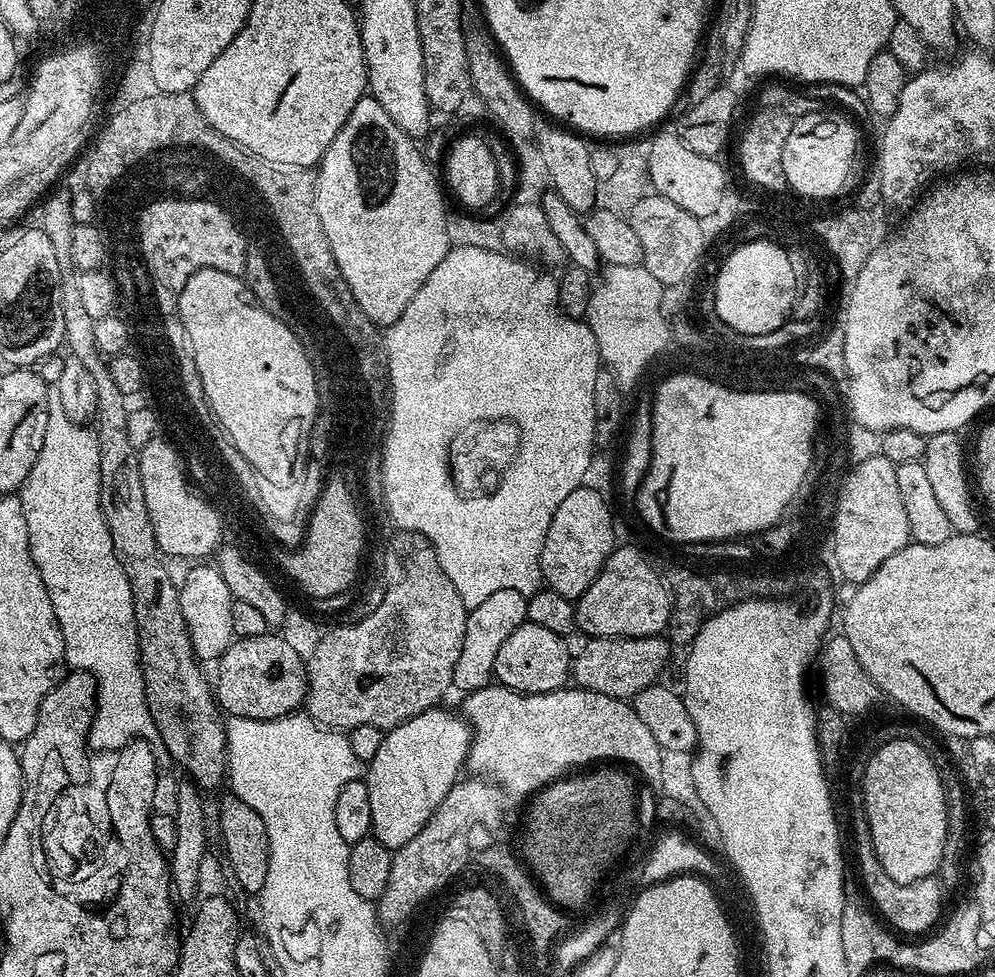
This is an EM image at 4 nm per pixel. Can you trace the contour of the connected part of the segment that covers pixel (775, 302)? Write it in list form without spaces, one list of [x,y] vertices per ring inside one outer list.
[[[752,244],[752,248],[734,249],[727,255],[724,265],[716,272],[715,284],[716,306],[723,322],[742,335],[764,335],[787,325],[798,295],[798,289],[792,284],[792,271],[795,268],[788,268],[787,258],[780,256],[777,248],[768,248],[768,244]]]

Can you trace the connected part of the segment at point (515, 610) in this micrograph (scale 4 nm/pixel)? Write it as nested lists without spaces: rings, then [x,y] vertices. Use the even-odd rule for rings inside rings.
[[[497,590],[478,606],[470,608],[466,618],[466,634],[462,638],[462,650],[458,654],[458,662],[454,662],[452,688],[460,691],[460,694],[467,694],[489,687],[494,680],[494,658],[498,658],[498,649],[527,619],[528,597],[518,590]]]

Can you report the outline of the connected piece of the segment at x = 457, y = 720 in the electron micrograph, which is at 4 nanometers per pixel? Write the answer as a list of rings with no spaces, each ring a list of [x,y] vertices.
[[[437,706],[399,724],[385,735],[378,754],[366,768],[366,783],[370,790],[370,812],[372,814],[371,835],[387,848],[406,846],[422,826],[436,812],[436,808],[461,779],[462,769],[468,759],[468,747],[472,745],[472,729],[463,715],[447,712],[444,706]]]

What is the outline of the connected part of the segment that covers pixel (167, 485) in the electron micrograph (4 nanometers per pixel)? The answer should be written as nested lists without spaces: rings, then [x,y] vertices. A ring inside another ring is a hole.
[[[153,438],[145,448],[139,449],[138,455],[142,490],[161,552],[168,558],[185,556],[186,561],[193,562],[196,552],[209,552],[212,544],[216,544],[216,516],[206,512],[202,498],[186,479],[181,453],[176,453],[164,438]]]

